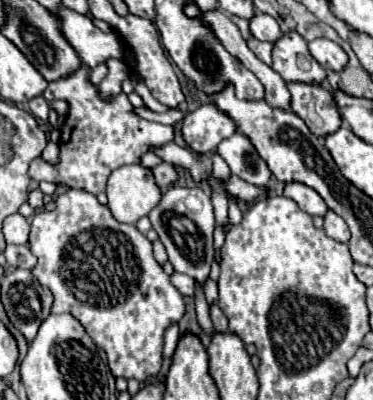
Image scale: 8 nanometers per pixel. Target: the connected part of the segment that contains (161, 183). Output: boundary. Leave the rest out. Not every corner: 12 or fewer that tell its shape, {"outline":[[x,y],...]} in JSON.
{"outline":[[166,162],[152,168],[160,190],[166,190],[178,178]]}

